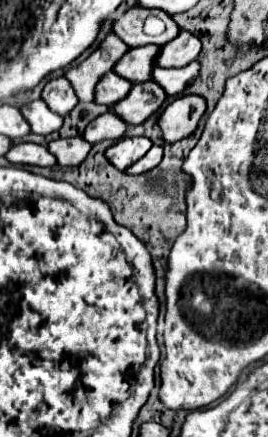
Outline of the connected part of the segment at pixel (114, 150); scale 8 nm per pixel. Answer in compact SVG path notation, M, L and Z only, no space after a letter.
M126 137L126 139L120 139L116 145L112 145L106 151L106 157L114 167L118 167L120 171L126 171L126 167L142 159L150 147L152 147L152 141L148 137Z

